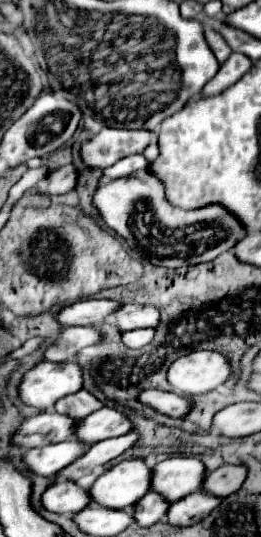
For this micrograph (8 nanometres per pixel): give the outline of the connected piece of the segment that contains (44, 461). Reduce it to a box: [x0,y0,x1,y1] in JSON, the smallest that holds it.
[23,440,89,478]

